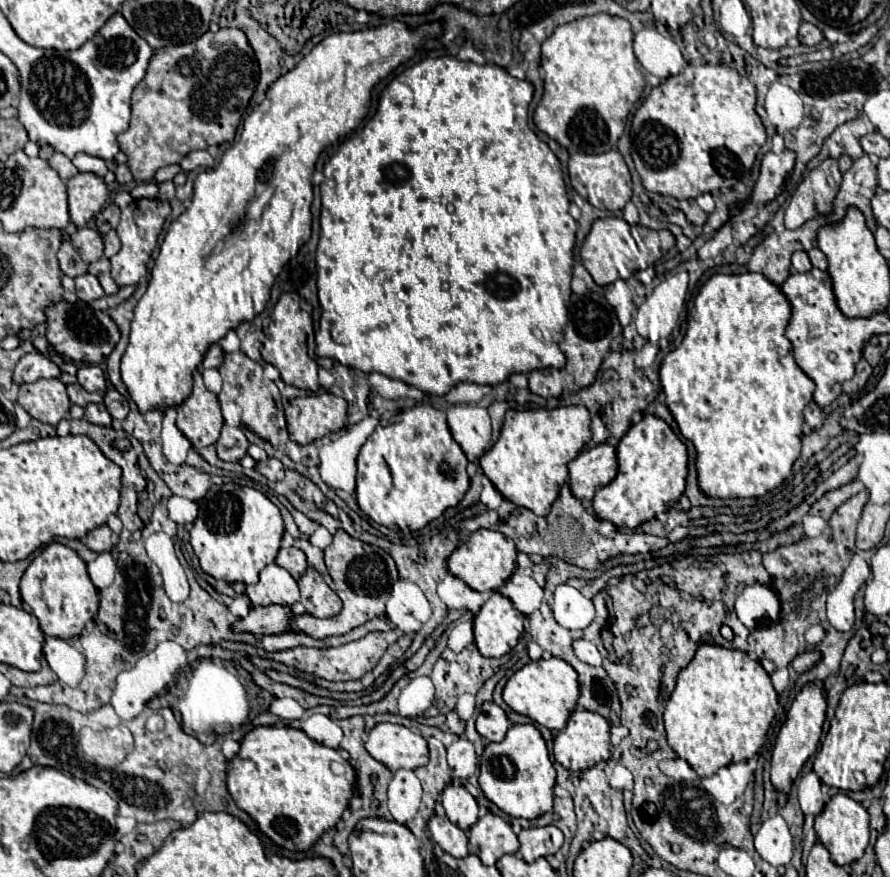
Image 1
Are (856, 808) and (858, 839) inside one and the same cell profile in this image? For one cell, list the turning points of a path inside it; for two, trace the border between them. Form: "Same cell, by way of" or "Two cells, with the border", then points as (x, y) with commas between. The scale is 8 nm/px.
Same cell, by way of (861, 818)

